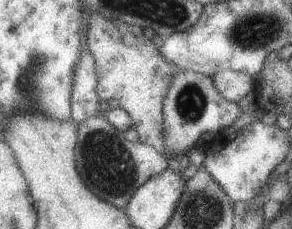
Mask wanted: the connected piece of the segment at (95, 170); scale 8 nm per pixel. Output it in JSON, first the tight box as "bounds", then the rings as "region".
{"bounds":[75,114,168,209],"region":[[[103,114],[94,115],[79,126],[79,141],[75,149],[77,167],[86,186],[99,199],[127,209],[137,190],[151,178],[168,169],[168,156],[140,140],[131,141]]]}

